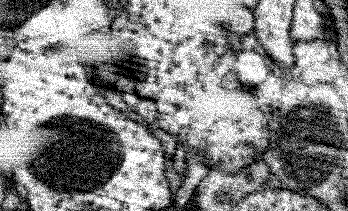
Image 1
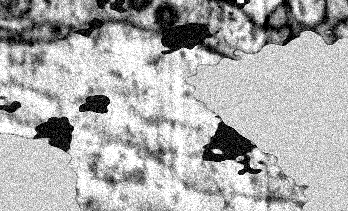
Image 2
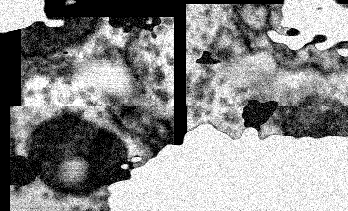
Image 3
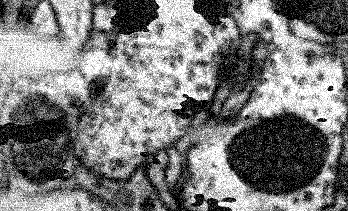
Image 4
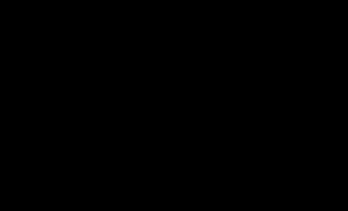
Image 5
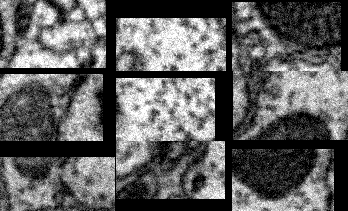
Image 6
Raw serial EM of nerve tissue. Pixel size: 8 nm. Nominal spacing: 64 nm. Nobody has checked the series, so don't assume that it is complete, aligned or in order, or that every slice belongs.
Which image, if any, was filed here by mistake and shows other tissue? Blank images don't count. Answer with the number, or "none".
2

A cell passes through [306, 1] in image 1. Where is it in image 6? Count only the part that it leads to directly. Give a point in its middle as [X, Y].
[44, 15]

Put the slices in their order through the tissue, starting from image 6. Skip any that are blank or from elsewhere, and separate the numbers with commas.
6, 3, 4, 1

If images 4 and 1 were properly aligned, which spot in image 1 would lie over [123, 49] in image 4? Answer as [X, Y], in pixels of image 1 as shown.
[224, 49]

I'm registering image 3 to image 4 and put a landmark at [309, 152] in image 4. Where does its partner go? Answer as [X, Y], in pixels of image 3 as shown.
[47, 152]

